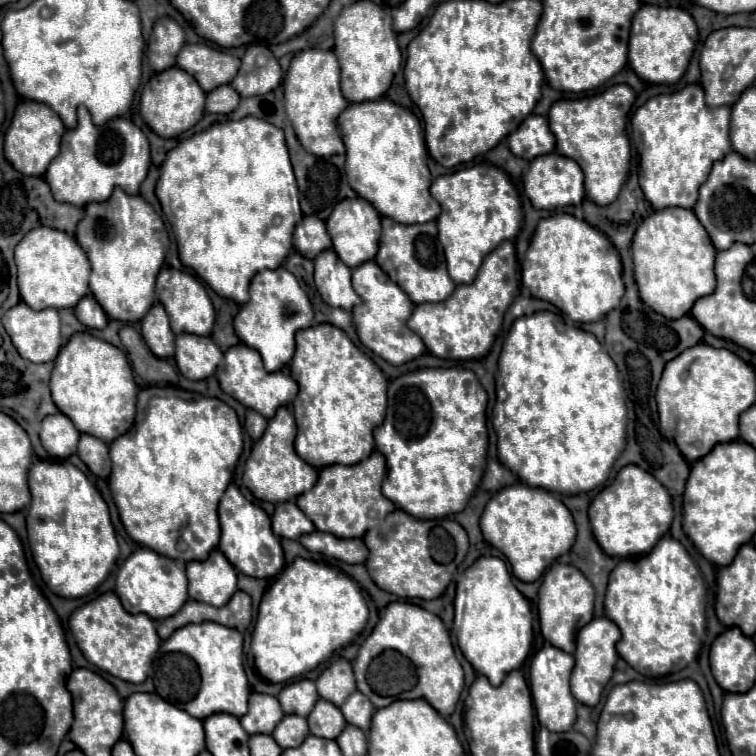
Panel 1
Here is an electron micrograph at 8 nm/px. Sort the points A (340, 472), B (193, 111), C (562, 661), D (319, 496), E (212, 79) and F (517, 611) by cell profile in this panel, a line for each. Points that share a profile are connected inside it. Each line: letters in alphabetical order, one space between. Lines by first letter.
A D
B
C
E
F

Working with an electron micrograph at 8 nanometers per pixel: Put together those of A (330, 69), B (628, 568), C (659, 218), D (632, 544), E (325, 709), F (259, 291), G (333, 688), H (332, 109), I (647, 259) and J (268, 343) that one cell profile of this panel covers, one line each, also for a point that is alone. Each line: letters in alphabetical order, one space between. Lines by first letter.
A H
B
C I
D
E
F J
G

